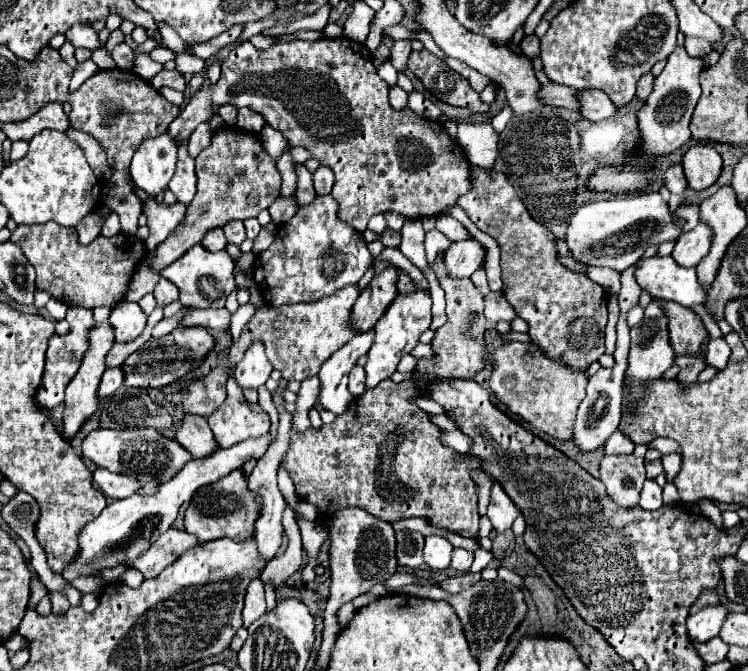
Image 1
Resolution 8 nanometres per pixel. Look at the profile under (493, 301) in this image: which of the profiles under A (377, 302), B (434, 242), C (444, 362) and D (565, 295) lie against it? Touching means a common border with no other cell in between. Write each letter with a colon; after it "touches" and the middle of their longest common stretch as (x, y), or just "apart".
A: apart
B: apart
C: touches (483, 312)
D: touches (509, 304)

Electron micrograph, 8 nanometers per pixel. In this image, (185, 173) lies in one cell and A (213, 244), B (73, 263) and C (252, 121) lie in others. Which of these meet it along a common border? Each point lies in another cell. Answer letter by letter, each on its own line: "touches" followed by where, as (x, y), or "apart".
A: apart
B: apart
C: apart

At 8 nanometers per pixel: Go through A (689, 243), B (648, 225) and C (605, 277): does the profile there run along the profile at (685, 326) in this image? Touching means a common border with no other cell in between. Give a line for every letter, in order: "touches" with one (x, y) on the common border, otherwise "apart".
A: apart
B: apart
C: apart

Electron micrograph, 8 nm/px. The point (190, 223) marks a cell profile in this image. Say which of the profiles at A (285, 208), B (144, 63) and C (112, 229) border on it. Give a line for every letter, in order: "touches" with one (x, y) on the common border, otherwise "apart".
A: touches (272, 202)
B: apart
C: apart

